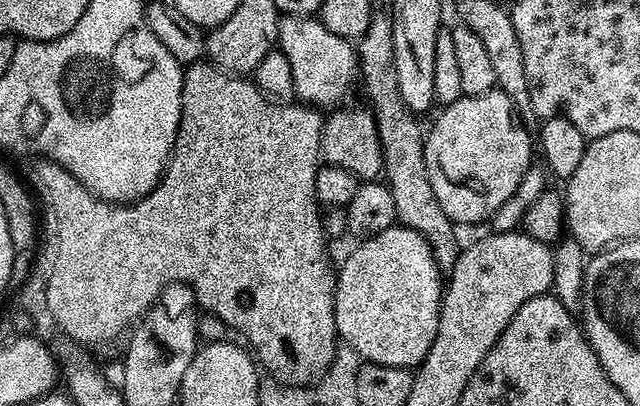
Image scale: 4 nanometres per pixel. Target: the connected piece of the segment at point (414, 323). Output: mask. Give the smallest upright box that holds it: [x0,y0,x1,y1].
[334,223,444,370]

